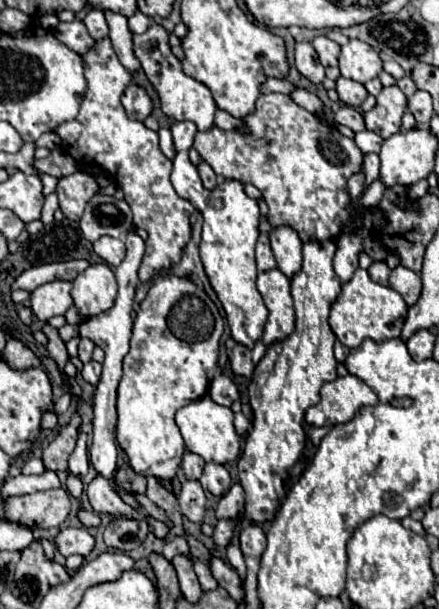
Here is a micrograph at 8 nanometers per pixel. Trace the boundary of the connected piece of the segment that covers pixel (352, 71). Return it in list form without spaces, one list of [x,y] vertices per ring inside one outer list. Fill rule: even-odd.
[[[351,39],[347,45],[341,47],[339,69],[343,77],[367,83],[369,79],[375,79],[383,71],[383,61],[371,45],[359,39]]]

